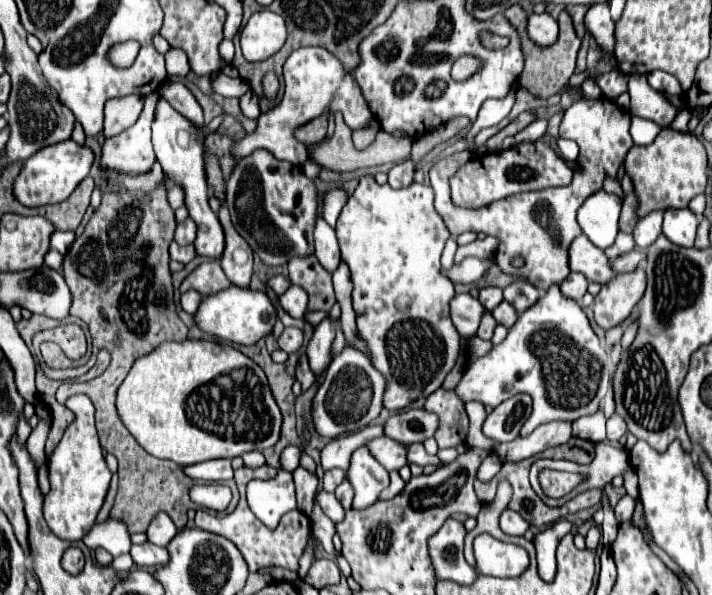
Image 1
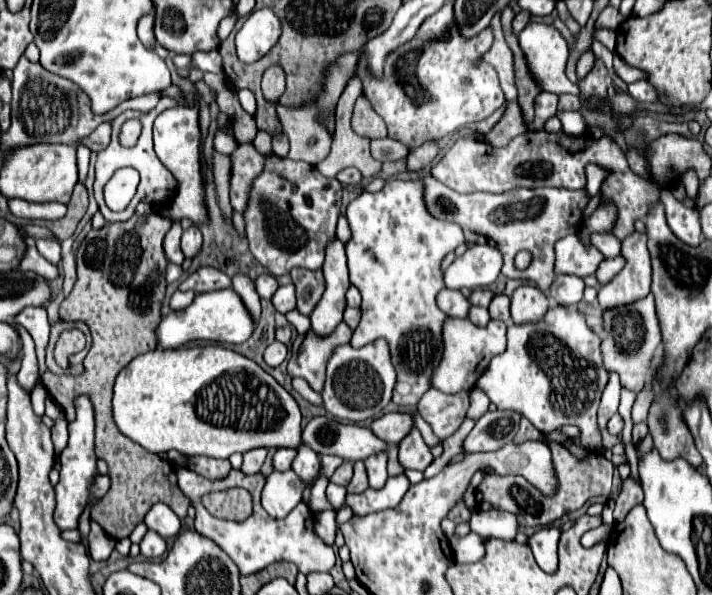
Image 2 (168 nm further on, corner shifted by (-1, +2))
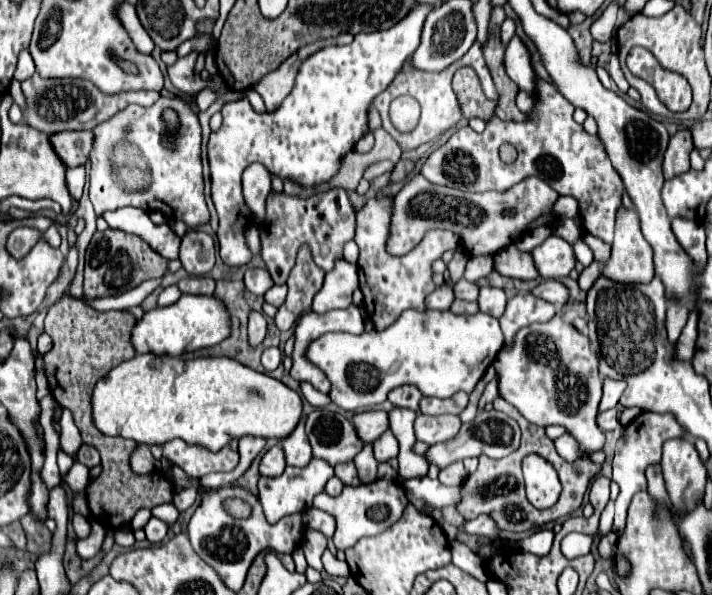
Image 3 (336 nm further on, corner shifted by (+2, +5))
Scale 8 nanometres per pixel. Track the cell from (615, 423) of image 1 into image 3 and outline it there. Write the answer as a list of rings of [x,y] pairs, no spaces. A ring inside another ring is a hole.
[[[608,410],[608,412],[600,412],[598,414],[598,426],[606,432],[606,430],[614,430],[618,426],[618,412],[616,410]]]

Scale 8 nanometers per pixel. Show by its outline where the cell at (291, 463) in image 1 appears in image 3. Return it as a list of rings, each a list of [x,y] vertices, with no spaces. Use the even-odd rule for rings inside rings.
[[[274,444],[264,456],[262,456],[262,462],[260,462],[260,474],[262,476],[280,476],[286,468],[286,456],[284,456],[284,450],[280,444]]]

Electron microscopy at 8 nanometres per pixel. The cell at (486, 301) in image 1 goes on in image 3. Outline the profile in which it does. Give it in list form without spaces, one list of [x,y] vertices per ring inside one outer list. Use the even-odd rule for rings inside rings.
[[[464,278],[454,284],[454,294],[456,294],[456,298],[460,298],[460,300],[474,302],[474,300],[478,298],[478,292],[480,292],[478,284],[472,284],[472,282],[464,280]]]

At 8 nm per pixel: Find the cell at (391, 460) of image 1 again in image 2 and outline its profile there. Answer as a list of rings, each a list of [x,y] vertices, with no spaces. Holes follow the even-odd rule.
[[[323,415],[323,417],[313,417],[307,423],[307,427],[303,429],[301,437],[303,437],[303,443],[307,443],[315,453],[319,453],[319,455],[337,455],[345,461],[359,461],[359,459],[369,457],[371,453],[379,453],[379,451],[387,449],[387,453],[389,453],[389,475],[395,477],[395,475],[403,473],[403,467],[399,465],[399,459],[397,459],[397,445],[387,445],[387,443],[379,441],[371,433],[369,427],[357,425],[357,423],[341,423],[331,415]]]

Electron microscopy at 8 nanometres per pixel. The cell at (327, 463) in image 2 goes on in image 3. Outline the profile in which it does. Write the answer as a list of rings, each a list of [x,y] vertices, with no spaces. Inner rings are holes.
[[[312,460],[306,468],[292,468],[292,466],[286,466],[284,474],[282,476],[276,476],[276,478],[260,478],[258,482],[258,498],[262,502],[262,508],[264,508],[264,514],[266,514],[266,520],[270,524],[278,522],[280,518],[288,516],[288,514],[294,514],[294,512],[304,512],[312,506],[312,498],[324,490],[326,482],[334,476],[334,468],[328,464],[328,462],[322,462],[322,460]]]

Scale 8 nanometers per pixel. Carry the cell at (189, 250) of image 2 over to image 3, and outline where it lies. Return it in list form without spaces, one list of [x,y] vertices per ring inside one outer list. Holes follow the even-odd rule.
[[[188,230],[182,238],[180,260],[188,274],[208,274],[214,266],[214,240],[202,230]]]

